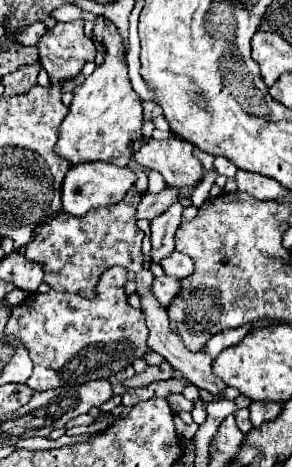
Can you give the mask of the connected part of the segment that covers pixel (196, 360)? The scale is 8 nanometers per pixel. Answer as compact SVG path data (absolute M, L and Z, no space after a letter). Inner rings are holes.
M143 268L141 272L135 274L137 294L139 294L139 298L141 298L141 310L143 310L145 318L147 318L147 326L149 326L149 346L153 346L153 350L155 350L157 354L161 354L171 366L175 366L177 370L181 370L181 372L185 374L185 378L187 378L191 384L195 384L197 388L205 388L205 390L209 390L209 392L215 394L215 396L221 396L223 390L225 390L225 384L221 382L221 378L217 378L217 376L211 372L213 358L209 358L209 354L205 354L205 352L191 352L191 350L187 350L185 344L183 344L183 340L181 340L181 336L169 328L167 308L161 306L161 304L157 302L157 298L153 296L153 292L151 292L153 278L155 278L155 276L153 276L153 272L151 272L149 268Z

